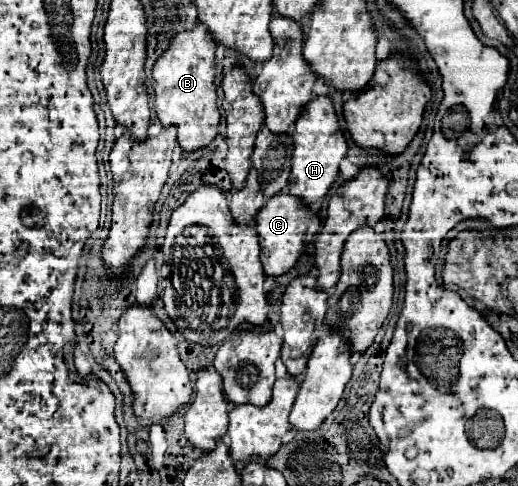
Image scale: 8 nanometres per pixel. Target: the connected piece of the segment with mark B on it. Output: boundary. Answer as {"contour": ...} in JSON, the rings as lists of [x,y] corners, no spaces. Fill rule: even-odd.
{"contour":[[[194,21],[192,29],[182,29],[170,39],[168,49],[156,59],[154,69],[154,109],[162,125],[178,127],[178,143],[190,153],[206,147],[218,133],[220,111],[216,93],[216,41],[204,23]]]}

